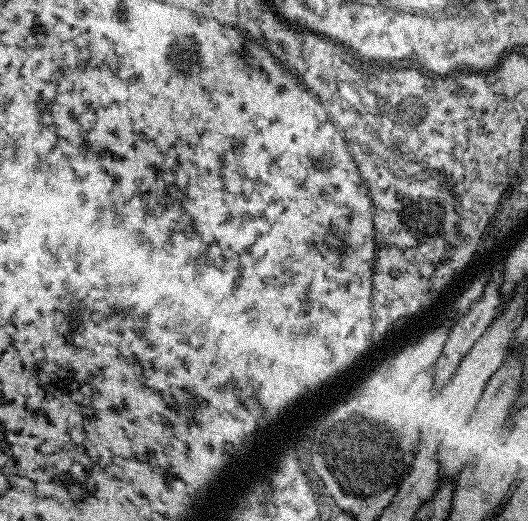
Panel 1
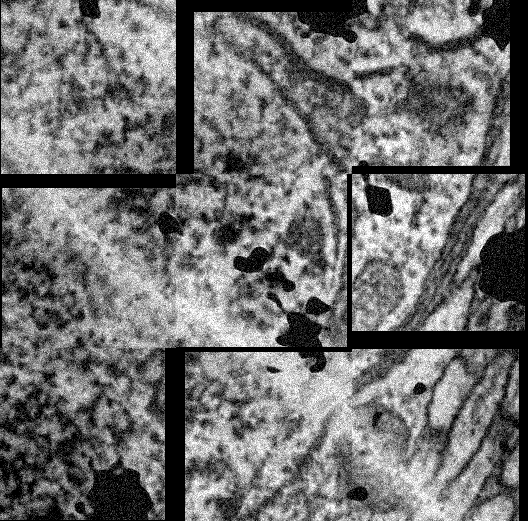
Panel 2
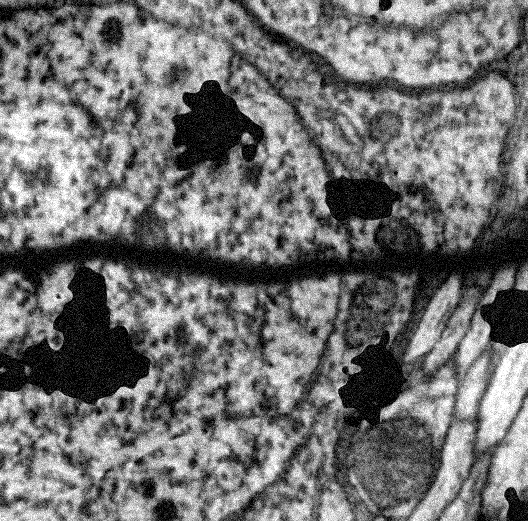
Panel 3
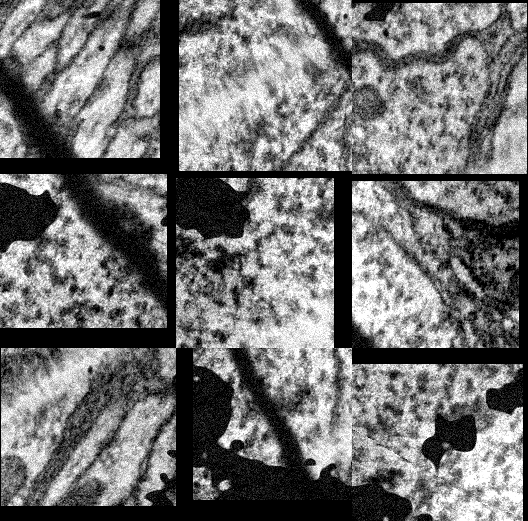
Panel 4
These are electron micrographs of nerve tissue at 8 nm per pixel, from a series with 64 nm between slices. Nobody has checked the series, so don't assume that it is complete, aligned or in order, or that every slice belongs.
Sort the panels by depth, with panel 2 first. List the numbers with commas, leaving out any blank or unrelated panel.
2, 3, 1, 4

